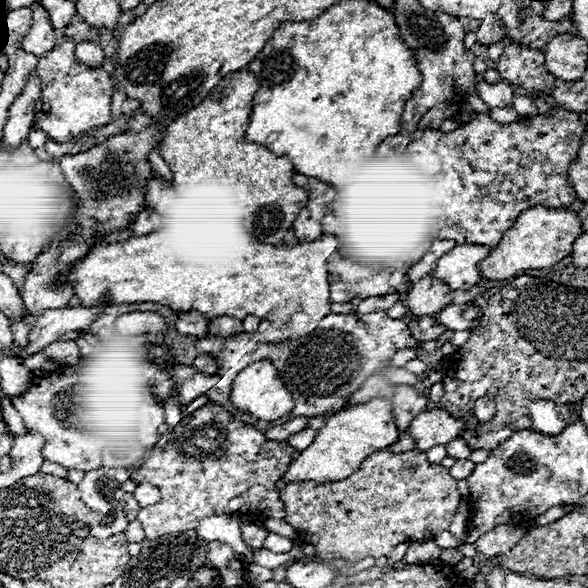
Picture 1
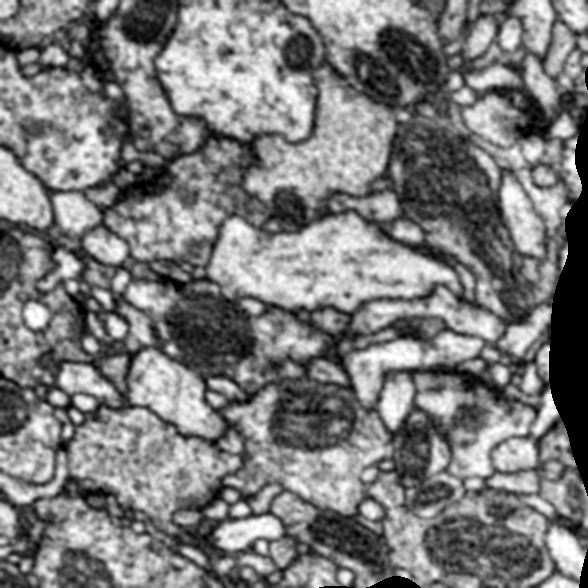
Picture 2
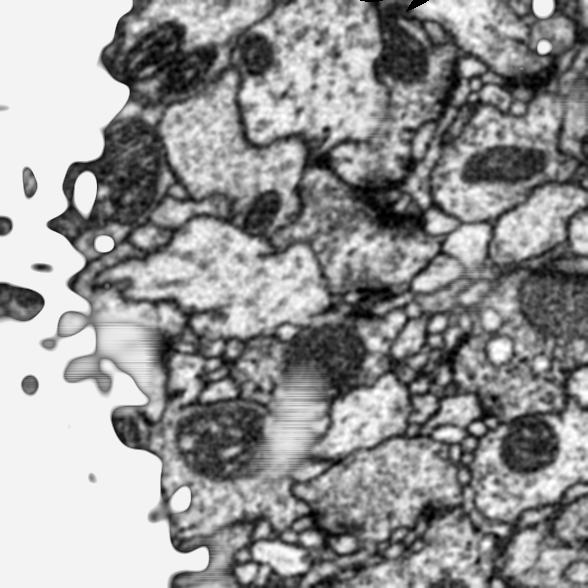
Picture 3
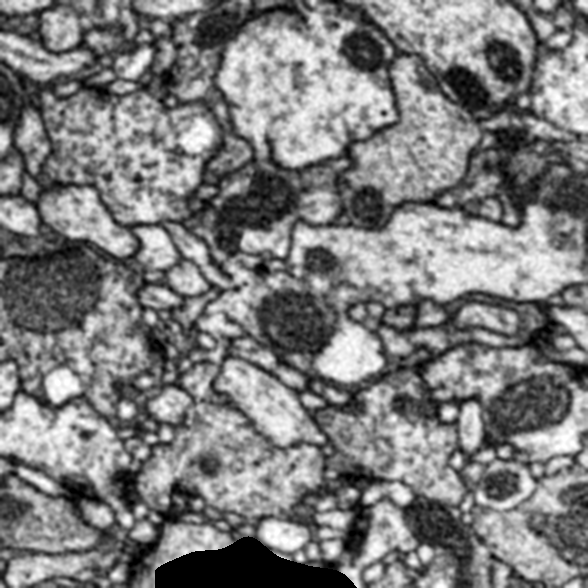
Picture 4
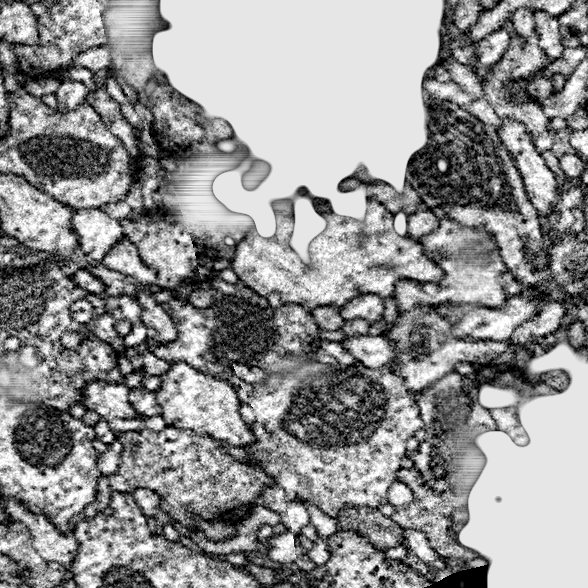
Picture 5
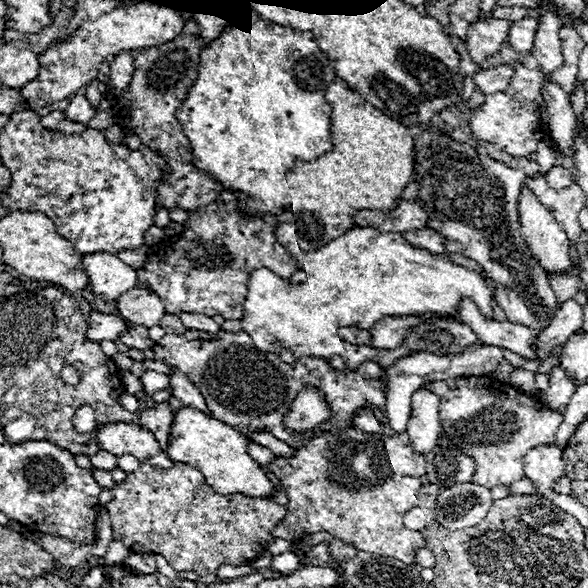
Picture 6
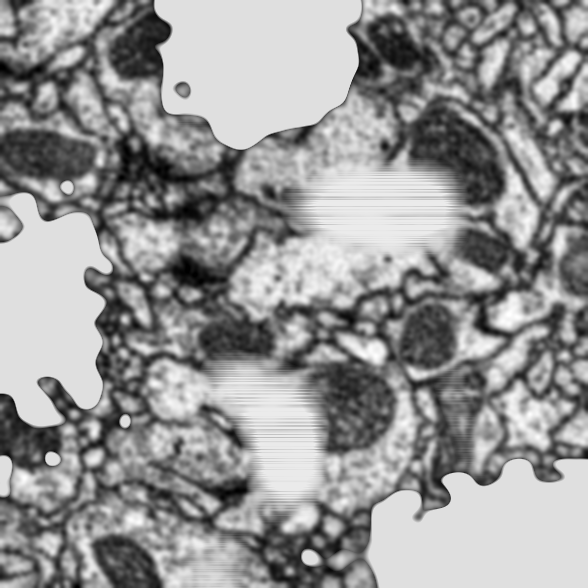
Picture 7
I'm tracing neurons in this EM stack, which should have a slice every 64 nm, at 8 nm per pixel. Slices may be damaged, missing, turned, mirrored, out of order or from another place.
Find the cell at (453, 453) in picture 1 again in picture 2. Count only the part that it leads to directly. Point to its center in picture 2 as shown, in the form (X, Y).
(58, 399)

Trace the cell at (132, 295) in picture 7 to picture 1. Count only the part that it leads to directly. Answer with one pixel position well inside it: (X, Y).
(371, 388)

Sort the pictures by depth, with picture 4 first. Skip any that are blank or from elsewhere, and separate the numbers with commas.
4, 1, 6, 2, 3, 5, 7

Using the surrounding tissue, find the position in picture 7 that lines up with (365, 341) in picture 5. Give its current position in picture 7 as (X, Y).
(373, 342)

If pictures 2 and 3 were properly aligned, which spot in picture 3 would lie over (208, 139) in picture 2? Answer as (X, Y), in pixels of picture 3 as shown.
(332, 168)

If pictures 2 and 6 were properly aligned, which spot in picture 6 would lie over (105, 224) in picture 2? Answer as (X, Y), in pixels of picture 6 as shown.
(134, 281)

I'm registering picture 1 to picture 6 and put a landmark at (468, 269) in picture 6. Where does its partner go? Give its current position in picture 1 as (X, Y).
(110, 252)

